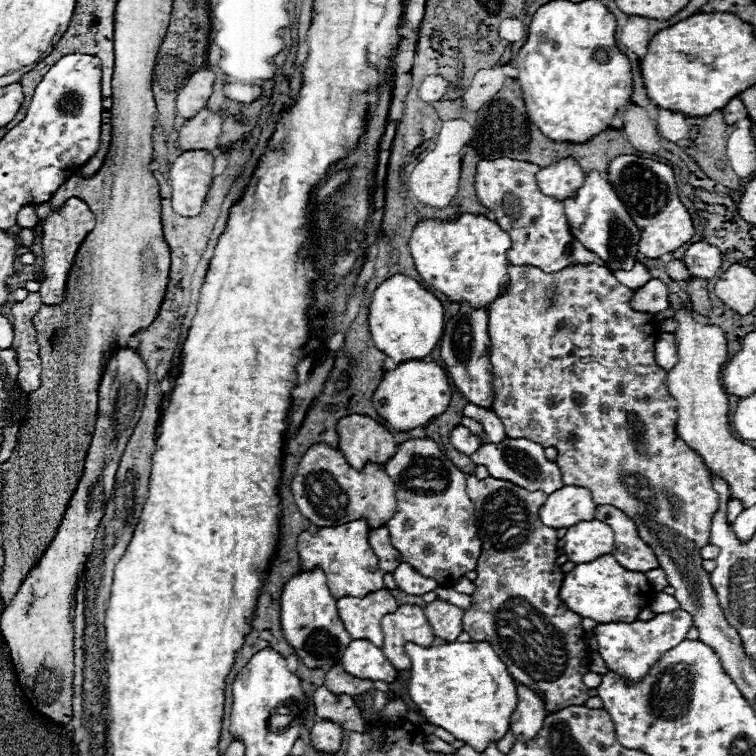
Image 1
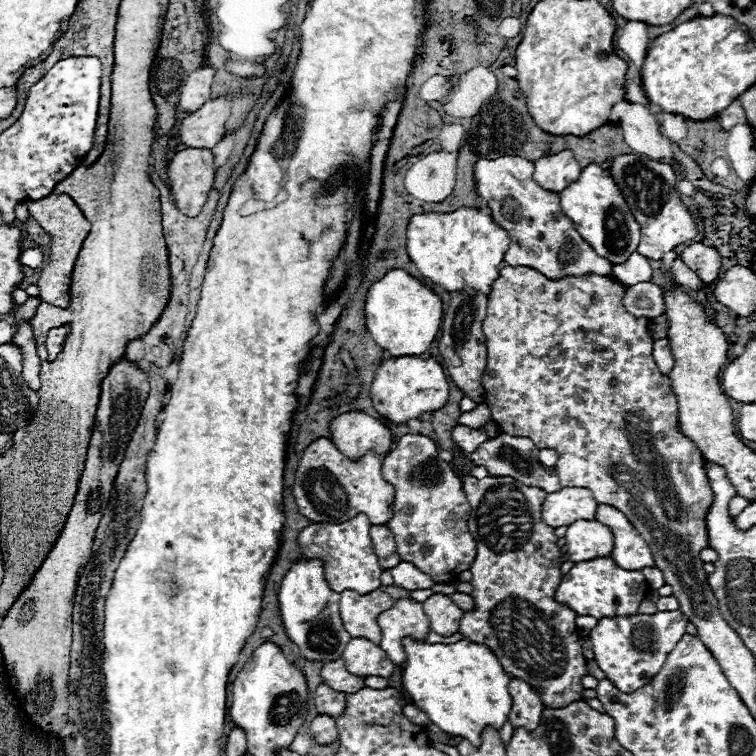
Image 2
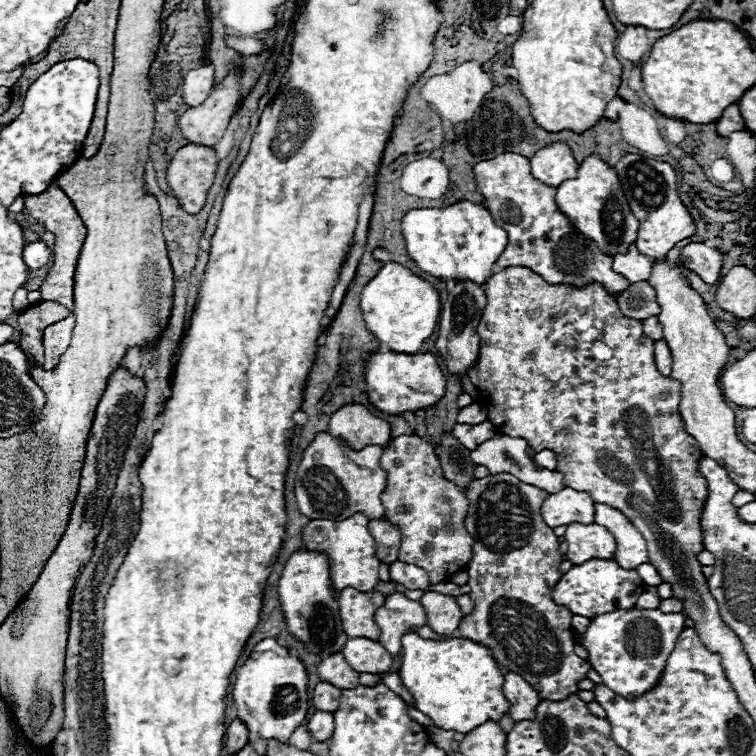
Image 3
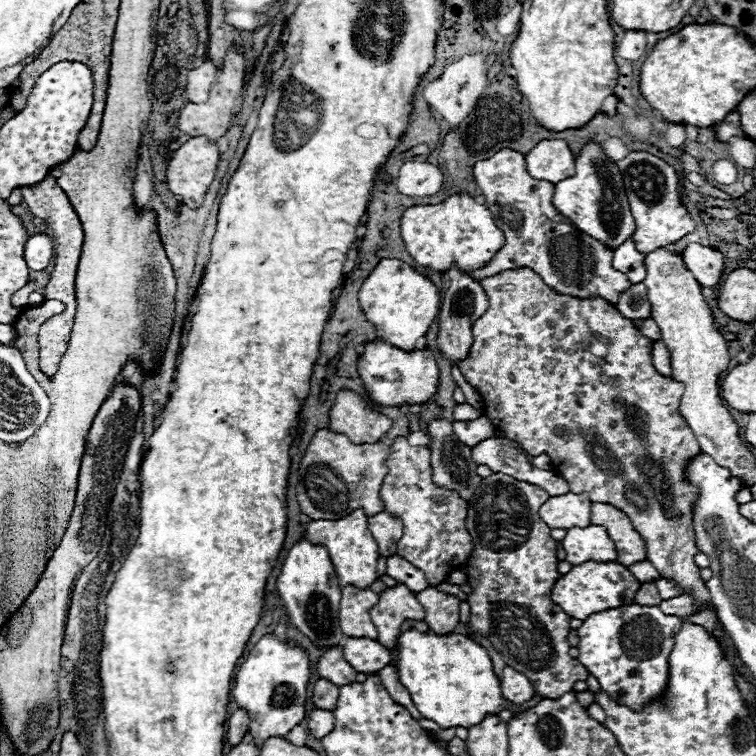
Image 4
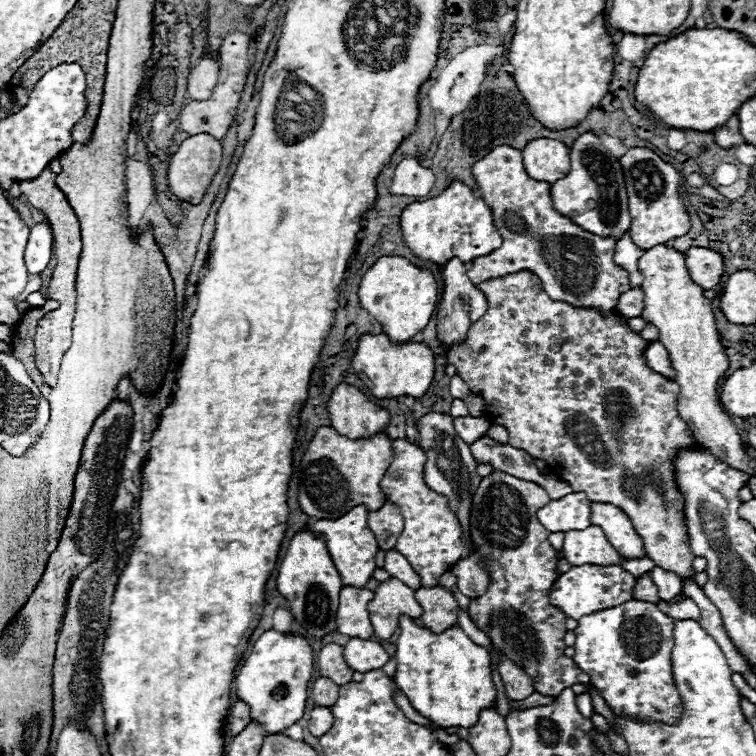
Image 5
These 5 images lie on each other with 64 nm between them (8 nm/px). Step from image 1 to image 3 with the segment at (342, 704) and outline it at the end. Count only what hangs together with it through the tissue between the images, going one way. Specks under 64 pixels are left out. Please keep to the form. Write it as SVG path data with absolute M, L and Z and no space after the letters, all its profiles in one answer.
M318 682L314 688L314 706L316 710L324 710L324 712L334 712L340 706L340 690L328 682Z

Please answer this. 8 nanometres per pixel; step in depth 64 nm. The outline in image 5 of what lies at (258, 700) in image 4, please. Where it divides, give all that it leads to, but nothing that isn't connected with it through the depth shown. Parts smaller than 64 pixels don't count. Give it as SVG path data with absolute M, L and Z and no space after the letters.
M266 630L252 646L236 676L238 698L250 706L250 716L264 724L266 734L278 734L304 716L308 682L314 672L314 654L302 634Z

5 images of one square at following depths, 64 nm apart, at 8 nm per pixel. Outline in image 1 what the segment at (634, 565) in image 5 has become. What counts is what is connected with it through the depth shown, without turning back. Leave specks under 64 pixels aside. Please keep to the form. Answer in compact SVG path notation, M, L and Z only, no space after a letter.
M660 568L648 570L648 572L646 572L646 578L648 578L648 582L650 582L650 586L652 586L654 592L662 592L662 590L668 586L668 582L666 582L666 574L664 574Z

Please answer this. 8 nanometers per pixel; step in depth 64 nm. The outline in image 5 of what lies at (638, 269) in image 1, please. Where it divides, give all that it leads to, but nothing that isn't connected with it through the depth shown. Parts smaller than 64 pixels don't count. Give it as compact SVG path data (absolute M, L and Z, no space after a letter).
M624 232L624 236L616 242L616 250L614 250L614 260L616 260L616 264L620 264L620 266L624 266L624 268L628 268L628 272L630 272L630 286L632 288L636 288L636 286L640 286L640 282L642 282L642 274L638 272L638 258L642 256L644 252L630 240L630 234L628 232Z

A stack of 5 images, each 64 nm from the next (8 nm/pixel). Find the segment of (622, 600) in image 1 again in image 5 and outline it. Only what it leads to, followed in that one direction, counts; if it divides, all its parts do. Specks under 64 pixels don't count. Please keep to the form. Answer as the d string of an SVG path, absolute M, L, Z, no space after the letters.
M582 564L582 566L572 566L568 572L560 574L554 580L548 598L550 598L550 604L558 606L568 618L580 620L582 616L594 614L598 610L614 608L632 600L632 588L634 588L634 576L622 566Z

